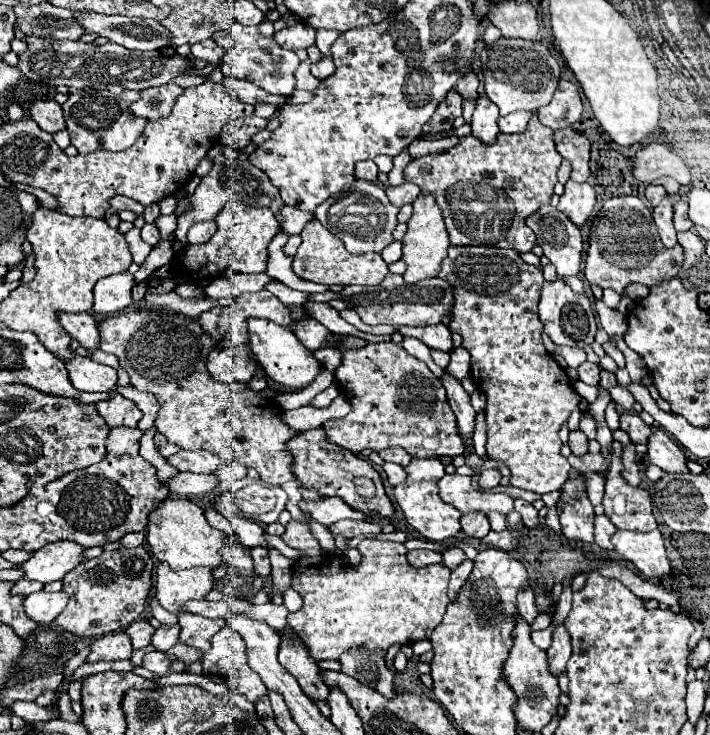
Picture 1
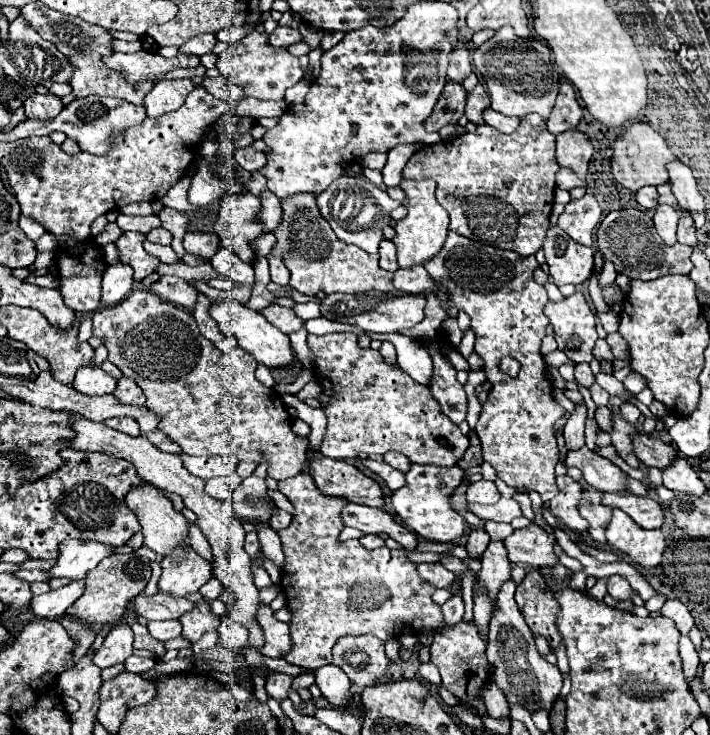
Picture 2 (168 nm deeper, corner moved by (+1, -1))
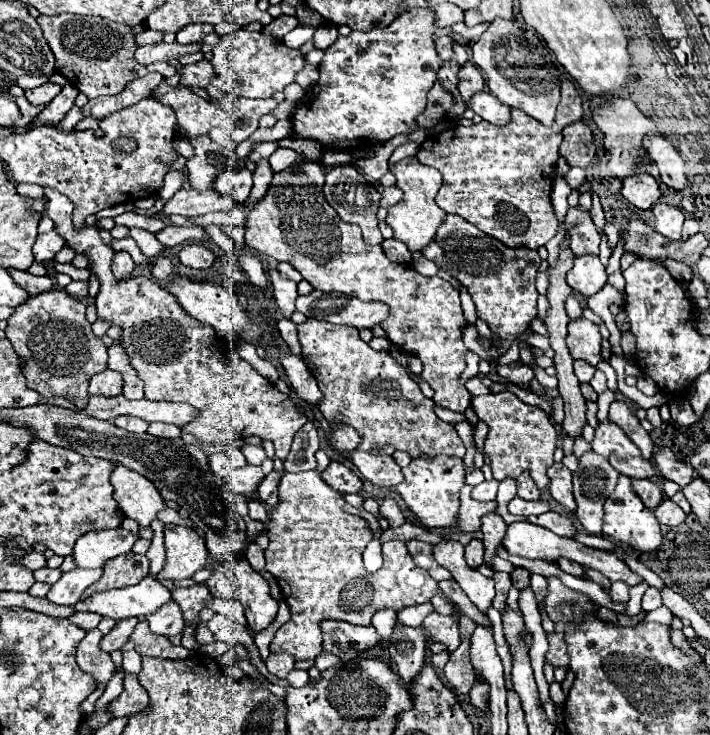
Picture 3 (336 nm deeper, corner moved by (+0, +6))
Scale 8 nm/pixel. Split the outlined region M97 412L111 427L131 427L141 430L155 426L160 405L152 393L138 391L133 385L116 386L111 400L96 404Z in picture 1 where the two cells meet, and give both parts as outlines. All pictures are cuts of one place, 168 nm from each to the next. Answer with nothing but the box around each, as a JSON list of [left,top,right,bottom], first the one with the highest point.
[[115,384,160,430],[96,391,143,428]]

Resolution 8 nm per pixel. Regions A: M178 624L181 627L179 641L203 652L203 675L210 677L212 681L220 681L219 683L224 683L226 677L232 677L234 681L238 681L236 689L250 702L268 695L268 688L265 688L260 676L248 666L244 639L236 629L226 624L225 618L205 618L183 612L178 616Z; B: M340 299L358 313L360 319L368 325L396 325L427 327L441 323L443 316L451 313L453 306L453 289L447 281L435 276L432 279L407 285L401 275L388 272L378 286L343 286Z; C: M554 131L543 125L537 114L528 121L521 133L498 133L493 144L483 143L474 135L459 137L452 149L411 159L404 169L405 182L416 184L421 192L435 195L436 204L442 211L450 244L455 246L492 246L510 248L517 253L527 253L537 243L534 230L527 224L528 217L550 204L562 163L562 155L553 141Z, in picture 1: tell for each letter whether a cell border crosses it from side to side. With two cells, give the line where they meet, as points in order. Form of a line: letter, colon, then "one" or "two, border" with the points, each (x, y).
A: two, border (225, 624), (211, 637), (210, 644), (203, 652)
B: one
C: one

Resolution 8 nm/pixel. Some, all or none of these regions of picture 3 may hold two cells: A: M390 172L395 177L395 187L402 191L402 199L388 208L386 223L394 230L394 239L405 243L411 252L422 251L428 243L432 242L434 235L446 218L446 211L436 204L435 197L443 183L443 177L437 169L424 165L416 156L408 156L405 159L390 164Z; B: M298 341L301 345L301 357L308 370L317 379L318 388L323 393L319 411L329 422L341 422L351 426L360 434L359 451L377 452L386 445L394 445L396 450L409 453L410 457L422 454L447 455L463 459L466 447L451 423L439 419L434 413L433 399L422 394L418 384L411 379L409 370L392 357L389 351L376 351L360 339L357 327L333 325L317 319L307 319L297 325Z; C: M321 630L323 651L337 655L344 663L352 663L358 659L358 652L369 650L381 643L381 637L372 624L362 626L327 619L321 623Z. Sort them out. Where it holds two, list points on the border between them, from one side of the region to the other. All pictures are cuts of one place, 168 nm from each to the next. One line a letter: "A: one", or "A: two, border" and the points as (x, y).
A: one
B: one
C: one

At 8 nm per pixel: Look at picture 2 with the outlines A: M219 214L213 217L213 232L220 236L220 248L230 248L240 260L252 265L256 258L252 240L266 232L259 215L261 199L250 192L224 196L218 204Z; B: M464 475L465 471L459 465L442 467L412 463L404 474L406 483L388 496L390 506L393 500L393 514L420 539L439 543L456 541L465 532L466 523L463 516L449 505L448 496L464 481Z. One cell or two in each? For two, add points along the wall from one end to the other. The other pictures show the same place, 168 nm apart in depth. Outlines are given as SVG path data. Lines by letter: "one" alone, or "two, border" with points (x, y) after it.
A: one
B: one

